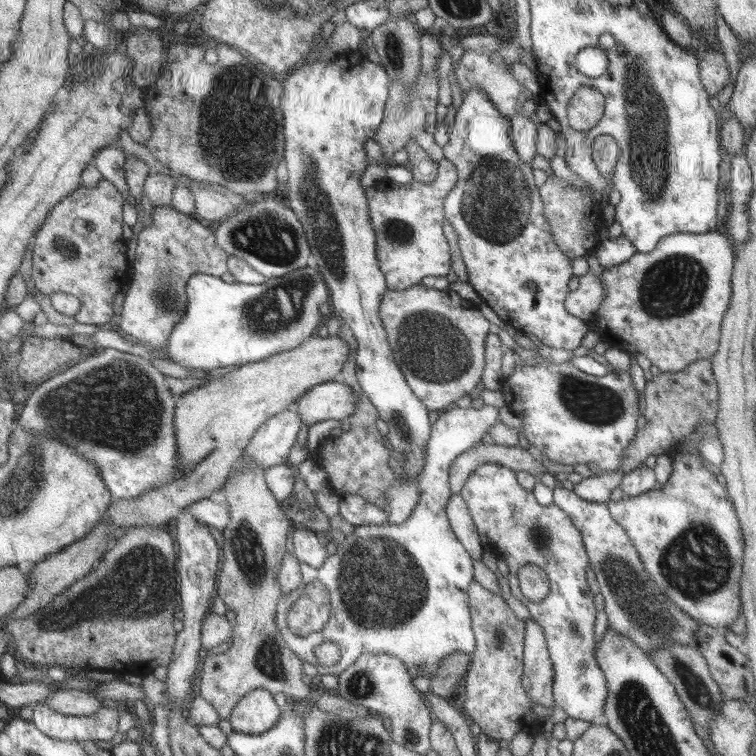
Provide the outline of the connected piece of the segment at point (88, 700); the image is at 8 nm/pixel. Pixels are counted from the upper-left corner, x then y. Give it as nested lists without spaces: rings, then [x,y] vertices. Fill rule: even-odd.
[[[57,688],[51,692],[45,700],[39,700],[35,704],[51,706],[53,710],[67,714],[67,716],[95,716],[101,710],[101,700],[91,694],[91,690],[61,690]]]

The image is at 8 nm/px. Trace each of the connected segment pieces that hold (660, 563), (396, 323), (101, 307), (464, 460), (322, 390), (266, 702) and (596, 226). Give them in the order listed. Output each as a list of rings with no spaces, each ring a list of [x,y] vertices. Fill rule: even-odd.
[[[669,452],[671,458],[671,476],[663,486],[657,486],[641,496],[623,496],[619,502],[605,502],[615,522],[623,528],[629,542],[635,546],[637,556],[657,584],[657,588],[695,618],[701,626],[711,626],[717,630],[729,628],[737,620],[737,610],[741,606],[741,566],[743,566],[743,534],[741,524],[735,514],[735,508],[729,500],[727,488],[723,488],[713,474],[713,468],[705,468],[697,456],[689,452]]]
[[[411,286],[403,292],[387,290],[383,302],[379,302],[379,320],[387,330],[387,342],[393,348],[395,362],[405,374],[411,392],[431,412],[445,412],[463,396],[469,396],[485,370],[485,338],[489,334],[489,322],[481,316],[477,304],[461,300],[453,290],[433,290],[425,286]]]
[[[101,180],[95,188],[79,186],[71,196],[59,202],[47,222],[37,232],[33,256],[35,266],[31,272],[37,292],[47,300],[51,294],[61,292],[75,296],[81,304],[75,320],[89,326],[109,324],[111,300],[119,292],[127,262],[125,262],[125,242],[121,234],[121,196],[117,186],[109,180]]]
[[[485,444],[479,448],[469,448],[467,452],[459,454],[451,462],[449,488],[451,488],[453,496],[457,496],[461,492],[463,484],[467,482],[467,478],[479,464],[497,464],[497,466],[505,466],[515,472],[523,470],[523,472],[533,474],[535,478],[539,478],[541,472],[547,472],[547,468],[541,466],[541,462],[535,462],[533,456],[519,446],[507,448],[507,446],[499,446],[499,444]]]
[[[341,380],[323,382],[299,398],[293,410],[307,426],[325,420],[343,420],[355,414],[355,394],[349,384],[343,384]]]
[[[253,690],[245,698],[237,702],[231,712],[231,730],[239,734],[265,734],[269,732],[279,720],[279,706],[273,702],[269,690]]]
[[[549,176],[543,186],[539,186],[541,202],[543,202],[543,216],[547,218],[549,232],[553,242],[559,246],[565,258],[575,260],[583,258],[587,252],[593,252],[599,240],[599,230],[607,226],[601,220],[601,202],[595,202],[585,190],[579,190],[571,184],[565,184],[559,176]]]

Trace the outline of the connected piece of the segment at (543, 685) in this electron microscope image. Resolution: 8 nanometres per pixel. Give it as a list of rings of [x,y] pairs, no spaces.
[[[535,620],[525,622],[525,648],[523,648],[523,690],[545,708],[553,708],[553,662],[549,658],[547,640]]]

